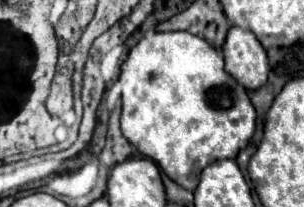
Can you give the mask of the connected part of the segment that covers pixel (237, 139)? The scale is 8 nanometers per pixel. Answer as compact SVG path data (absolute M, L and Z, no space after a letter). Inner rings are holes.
M151 32L135 44L121 64L121 130L123 136L143 156L159 164L159 168L179 186L195 190L201 170L223 158L237 158L253 132L255 108L249 102L247 90L223 68L221 48L213 48L203 38L191 32Z

